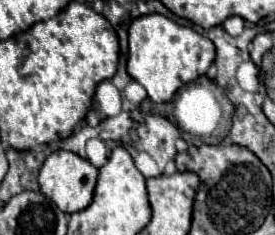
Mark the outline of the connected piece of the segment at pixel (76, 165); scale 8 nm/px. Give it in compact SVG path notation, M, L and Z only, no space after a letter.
M58 150L44 160L44 166L40 168L40 174L38 174L38 184L42 194L52 198L52 202L56 202L60 210L64 210L66 214L74 214L90 206L92 194L96 188L96 178L98 178L98 168L92 166L88 160L66 150Z

